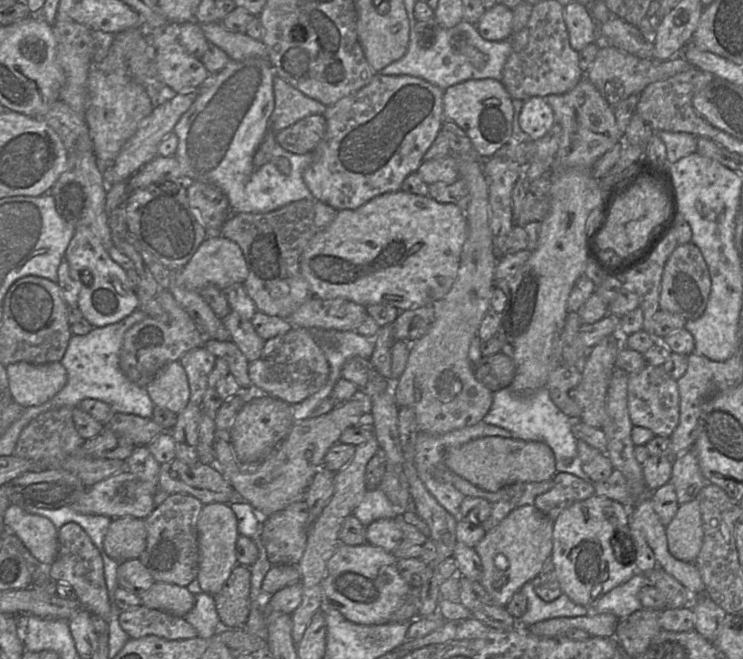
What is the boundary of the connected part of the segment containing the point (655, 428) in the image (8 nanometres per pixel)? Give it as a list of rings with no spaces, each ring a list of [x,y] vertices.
[[[645,366],[645,368],[637,373],[628,376],[628,409],[629,416],[634,426],[640,426],[651,430],[656,436],[668,437],[679,423],[680,401],[677,380],[670,377],[662,366]]]

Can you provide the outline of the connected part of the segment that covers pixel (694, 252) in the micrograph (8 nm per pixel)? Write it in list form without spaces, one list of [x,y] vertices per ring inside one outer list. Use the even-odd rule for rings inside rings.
[[[691,242],[679,244],[664,266],[659,309],[679,314],[687,321],[698,319],[706,308],[710,290],[709,270],[699,248]]]

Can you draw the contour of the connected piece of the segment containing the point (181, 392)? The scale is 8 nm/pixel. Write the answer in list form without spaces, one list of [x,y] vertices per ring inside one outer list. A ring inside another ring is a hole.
[[[179,361],[164,365],[145,388],[154,405],[167,408],[176,414],[189,402],[189,382]]]

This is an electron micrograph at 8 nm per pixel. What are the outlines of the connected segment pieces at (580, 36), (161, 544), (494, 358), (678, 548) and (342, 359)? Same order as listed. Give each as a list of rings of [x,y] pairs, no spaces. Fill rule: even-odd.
[[[570,1],[564,6],[563,17],[574,50],[580,51],[598,41],[598,27],[590,15],[589,5]]]
[[[176,493],[166,498],[145,519],[147,544],[139,559],[155,582],[188,586],[199,571],[197,521],[203,504],[194,496]]]
[[[502,352],[482,359],[473,365],[476,379],[493,392],[508,387],[515,376],[513,360]]]
[[[697,499],[681,504],[666,526],[668,550],[678,560],[695,563],[703,543],[700,504]]]
[[[311,330],[322,347],[330,366],[327,382],[336,383],[347,360],[359,356],[370,359],[374,348],[374,338],[367,338],[356,331]]]

